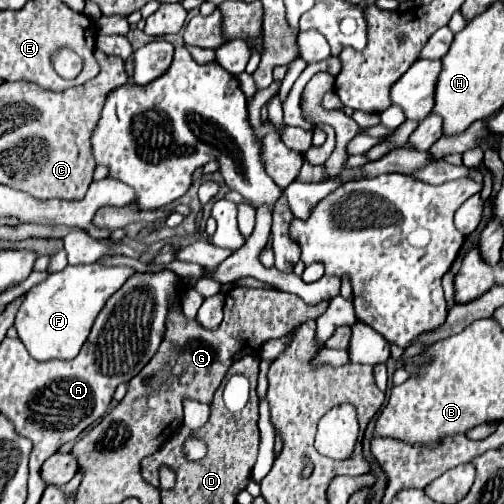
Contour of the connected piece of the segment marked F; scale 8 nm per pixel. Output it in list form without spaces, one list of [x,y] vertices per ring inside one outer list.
[[[67,266],[61,272],[49,274],[49,278],[27,292],[17,318],[15,328],[19,332],[21,342],[27,352],[35,360],[71,360],[79,354],[83,342],[89,336],[89,330],[107,302],[107,298],[123,286],[123,282],[133,274],[131,268],[125,266]]]

